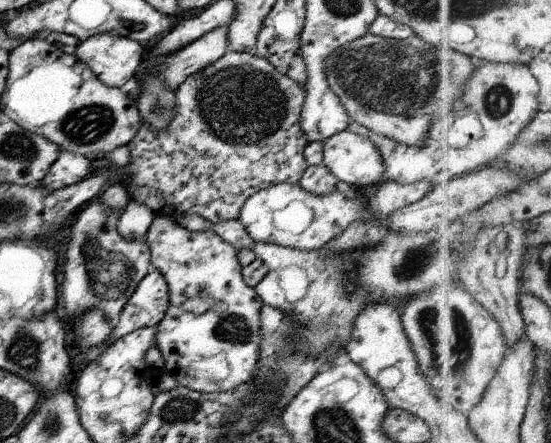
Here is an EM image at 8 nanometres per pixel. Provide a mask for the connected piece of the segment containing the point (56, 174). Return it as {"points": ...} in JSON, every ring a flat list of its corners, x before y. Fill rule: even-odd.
{"points":[[60,150,42,180,33,182,32,187,42,187,48,191,61,189,82,180,88,174,90,166,90,161,85,156]]}

